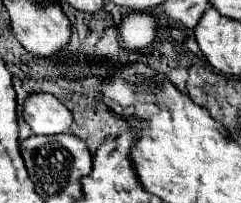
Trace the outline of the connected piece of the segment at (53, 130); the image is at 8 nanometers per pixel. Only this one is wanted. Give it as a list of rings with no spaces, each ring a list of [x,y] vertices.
[[[30,93],[24,99],[22,119],[36,135],[68,133],[72,125],[72,113],[50,93]]]

